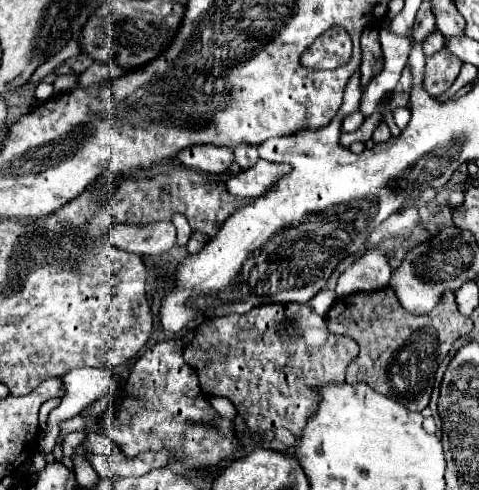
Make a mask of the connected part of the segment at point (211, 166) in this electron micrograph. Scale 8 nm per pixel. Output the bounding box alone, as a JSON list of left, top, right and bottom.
[177,145,233,173]

